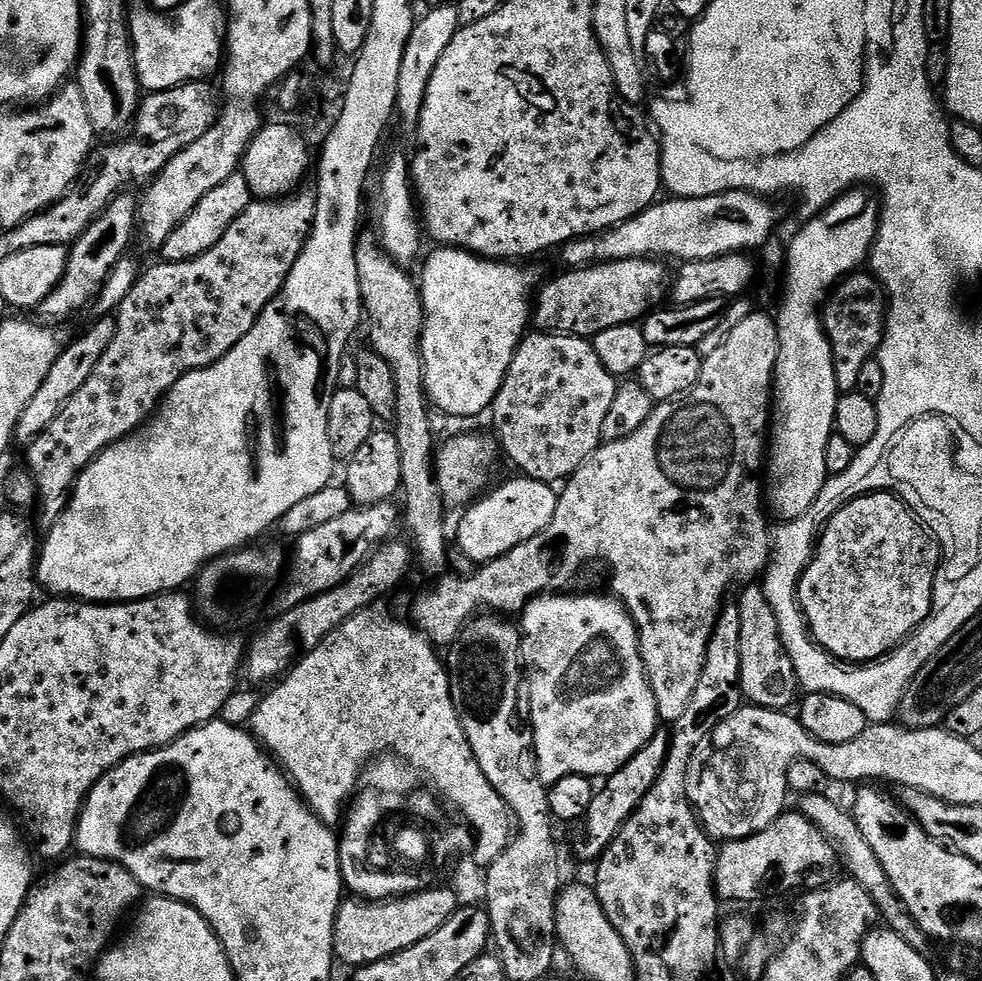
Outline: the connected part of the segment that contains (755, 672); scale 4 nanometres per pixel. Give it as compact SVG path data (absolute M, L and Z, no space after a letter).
M753 582L743 589L744 592L738 599L740 617L742 618L742 670L740 671L740 691L743 699L749 705L758 708L769 708L775 712L782 712L797 703L798 695L801 691L800 680L794 670L794 662L784 651L784 639L778 626L778 618L770 606L768 596L764 593L763 587L759 583Z

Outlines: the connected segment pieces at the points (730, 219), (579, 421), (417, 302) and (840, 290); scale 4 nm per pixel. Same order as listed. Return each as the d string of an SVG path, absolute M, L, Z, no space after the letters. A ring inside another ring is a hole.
M723 192L702 198L661 199L624 224L595 236L586 236L563 245L569 269L610 260L658 260L687 262L709 260L735 252L763 249L776 228L776 208L771 199L755 192Z
M529 333L520 341L511 360L510 370L492 403L490 417L492 416L493 435L501 451L506 452L519 473L551 484L565 481L600 447L603 419L617 396L618 388L617 377L610 375L602 366L589 339Z
M365 231L363 235L357 239L356 242L356 261L358 262L358 278L360 279L360 303L362 305L363 315L366 317L366 328L368 324L368 336L372 339L370 344L371 351L375 352L377 356L383 358L390 366L390 371L394 374L394 394L398 397L398 406L396 407L396 419L394 421L394 431L398 438L398 451L402 453L402 482L400 487L402 489L402 497L404 496L404 504L402 503L402 520L406 525L408 523L408 530L412 534L412 540L410 539L411 547L414 549L414 560L420 568L428 576L434 576L434 578L440 578L449 571L447 550L450 545L450 540L444 537L444 516L440 511L446 508L444 499L440 497L440 488L436 485L436 473L434 471L434 444L432 448L432 420L428 417L428 408L430 409L430 401L428 398L428 387L424 385L424 355L420 349L420 343L424 337L424 300L420 297L420 285L415 279L412 280L408 277L409 269L405 265L397 264L387 252L384 251L377 233L375 231Z
M864 270L845 276L839 281L823 305L824 333L832 343L832 357L836 363L836 386L841 393L856 391L862 366L866 366L866 362L881 351L880 343L883 345L886 340L884 321L888 306L884 287L875 276Z

